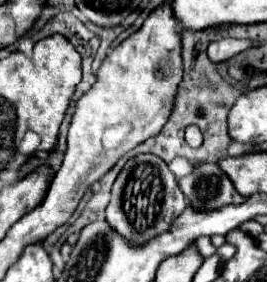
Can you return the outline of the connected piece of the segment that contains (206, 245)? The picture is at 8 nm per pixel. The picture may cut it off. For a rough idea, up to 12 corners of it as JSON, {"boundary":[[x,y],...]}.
{"boundary":[[210,236],[196,240],[200,255],[207,258],[216,252]]}

